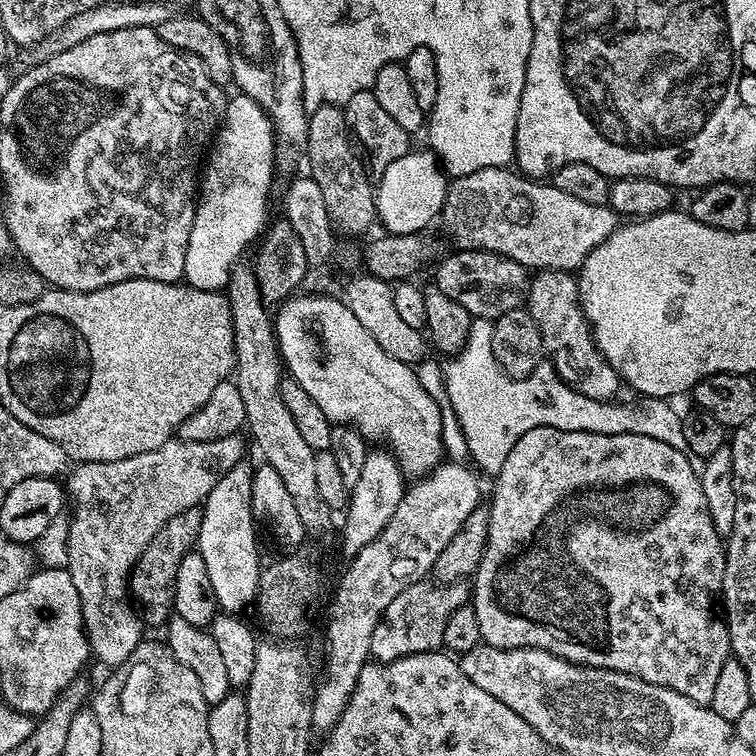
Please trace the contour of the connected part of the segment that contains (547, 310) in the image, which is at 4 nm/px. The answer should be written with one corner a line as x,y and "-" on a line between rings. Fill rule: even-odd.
537,271
528,285
526,307
542,334
547,359
552,359
550,367
559,374
560,380
578,390
578,394
586,394
586,398
615,401
622,381
614,366
606,362
602,350
598,350
584,307
580,305
577,277
566,272

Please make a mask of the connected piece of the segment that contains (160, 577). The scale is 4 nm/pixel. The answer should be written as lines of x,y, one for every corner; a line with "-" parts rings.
200,508
182,510
182,514
174,514
154,538
150,538
150,546
142,550
138,562
132,568
128,577
128,591
130,599
138,609
138,615
145,625
163,625
168,617
173,615
174,586
178,578
178,565
188,552
196,548
196,539
202,530
202,511

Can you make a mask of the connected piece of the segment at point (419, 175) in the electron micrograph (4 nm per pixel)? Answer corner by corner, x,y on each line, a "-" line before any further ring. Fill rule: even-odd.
409,150
402,154
390,166
386,166
386,174
375,185
376,193
376,220
381,224
385,233
397,236
398,234
414,234
420,232
420,216
439,217
444,208
444,199
448,193
449,177
442,171
441,161
432,150
416,152

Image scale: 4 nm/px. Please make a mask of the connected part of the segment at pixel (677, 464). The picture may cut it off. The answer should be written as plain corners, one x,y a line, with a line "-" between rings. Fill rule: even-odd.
535,428
526,430
518,442
514,442
514,450
506,454
506,462
502,462
502,470
494,478
496,484
496,497
490,503
488,514
488,541
484,547
484,557
476,568
474,581
476,588
471,589
470,603
478,614
478,630
483,643
494,646
495,648
537,648
546,650
563,660
569,660
582,666
591,668
605,668
614,670
622,674
630,674
642,682
650,682
654,686
662,686
666,690
674,690
682,694
682,698
690,698
690,702
711,705
714,698
714,690
718,683
718,674
722,674
722,666
730,658
730,638
728,637
728,621
722,615
722,578
724,577
724,554
726,551
725,543
714,530
714,522
710,522
710,510
706,510
706,494
702,494
702,482
697,465
692,465
688,452
674,450
674,446
666,446
666,442
658,442
658,438
646,438
646,434
594,434
593,432
567,432
557,428

